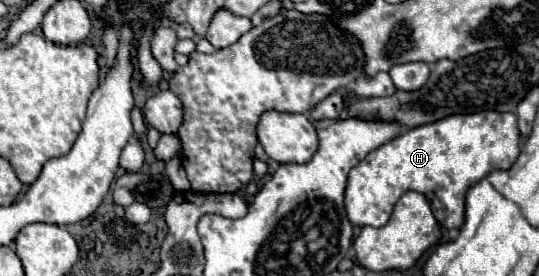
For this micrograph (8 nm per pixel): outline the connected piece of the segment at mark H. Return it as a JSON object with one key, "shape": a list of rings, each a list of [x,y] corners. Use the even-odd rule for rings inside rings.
{"shape":[[[482,110],[474,114],[450,114],[404,134],[372,150],[348,174],[346,212],[354,226],[384,226],[394,204],[408,190],[426,196],[436,220],[446,228],[464,224],[464,194],[496,168],[510,168],[520,154],[522,134],[512,112]]]}

